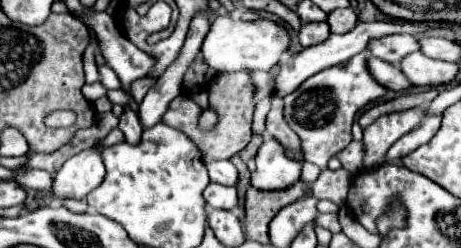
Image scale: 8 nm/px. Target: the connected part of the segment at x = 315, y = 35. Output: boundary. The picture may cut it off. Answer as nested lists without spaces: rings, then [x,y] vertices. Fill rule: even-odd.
[[[305,23],[299,29],[299,41],[301,41],[303,47],[311,47],[311,45],[323,43],[323,41],[327,41],[329,35],[331,35],[331,31],[329,31],[327,23]]]

